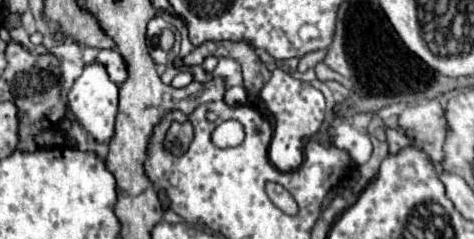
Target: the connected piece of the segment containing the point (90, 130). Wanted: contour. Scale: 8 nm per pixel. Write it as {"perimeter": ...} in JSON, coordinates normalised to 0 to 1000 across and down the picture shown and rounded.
{"perimeter":[[[209,264],[184,272],[141,397],[146,456],[158,473],[167,523],[184,548],[184,565],[196,573],[205,598],[230,598],[230,582],[238,573],[238,523],[247,481],[247,397],[251,397],[247,356],[230,331],[222,280]]]}

